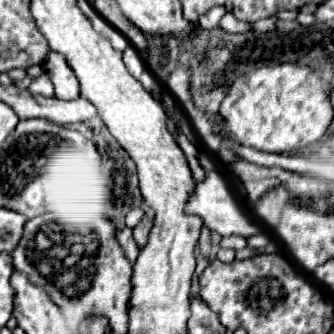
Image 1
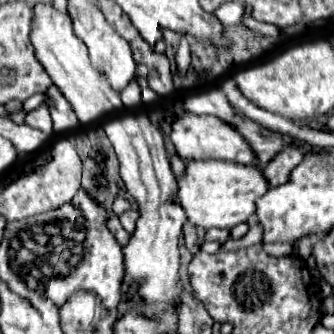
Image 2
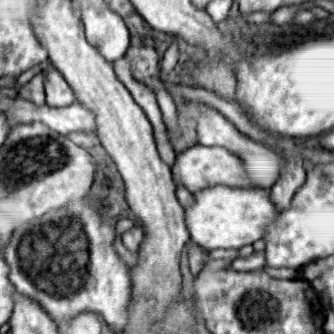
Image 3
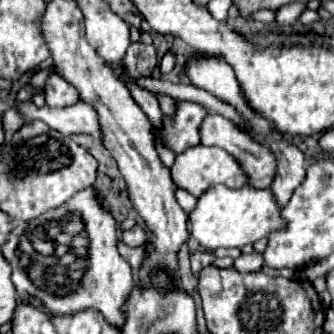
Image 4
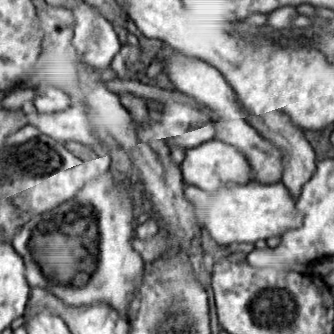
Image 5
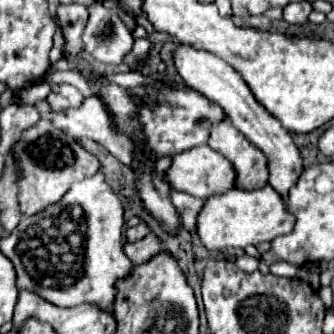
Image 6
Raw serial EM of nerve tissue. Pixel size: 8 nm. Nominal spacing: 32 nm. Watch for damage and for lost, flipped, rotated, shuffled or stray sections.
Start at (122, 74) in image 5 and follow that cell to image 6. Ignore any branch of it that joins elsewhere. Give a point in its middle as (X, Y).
(141, 46)

